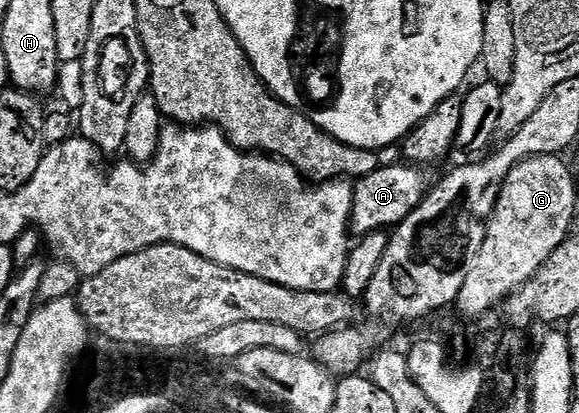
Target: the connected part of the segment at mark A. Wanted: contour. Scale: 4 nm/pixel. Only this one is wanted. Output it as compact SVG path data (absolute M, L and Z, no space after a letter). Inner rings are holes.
M406 162L381 165L373 173L354 184L354 205L351 210L351 232L356 238L363 238L377 231L390 230L399 225L420 206L429 190L427 175L422 166Z

